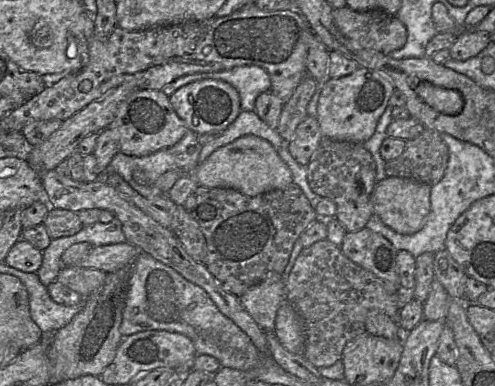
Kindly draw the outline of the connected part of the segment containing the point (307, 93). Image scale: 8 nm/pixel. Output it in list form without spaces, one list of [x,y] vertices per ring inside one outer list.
[[[306,76],[295,88],[290,99],[283,104],[277,132],[285,142],[290,142],[297,126],[309,115],[307,106],[317,88],[317,82]]]

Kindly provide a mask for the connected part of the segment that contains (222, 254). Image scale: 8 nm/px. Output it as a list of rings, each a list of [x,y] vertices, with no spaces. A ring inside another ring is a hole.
[[[294,183],[284,189],[268,191],[257,196],[247,196],[231,188],[207,188],[199,185],[188,196],[183,206],[197,221],[205,236],[206,254],[203,264],[225,291],[237,297],[271,275],[282,275],[294,243],[318,218],[302,190]]]

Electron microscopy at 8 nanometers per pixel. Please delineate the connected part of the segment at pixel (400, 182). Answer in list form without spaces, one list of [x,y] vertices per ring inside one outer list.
[[[386,177],[376,183],[371,196],[373,213],[399,234],[411,235],[421,230],[430,212],[431,187],[409,178]]]

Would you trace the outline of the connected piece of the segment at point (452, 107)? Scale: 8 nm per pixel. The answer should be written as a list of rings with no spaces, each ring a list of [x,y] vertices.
[[[420,81],[416,93],[430,107],[445,115],[456,115],[464,106],[463,97],[458,91],[435,86],[429,81]]]

